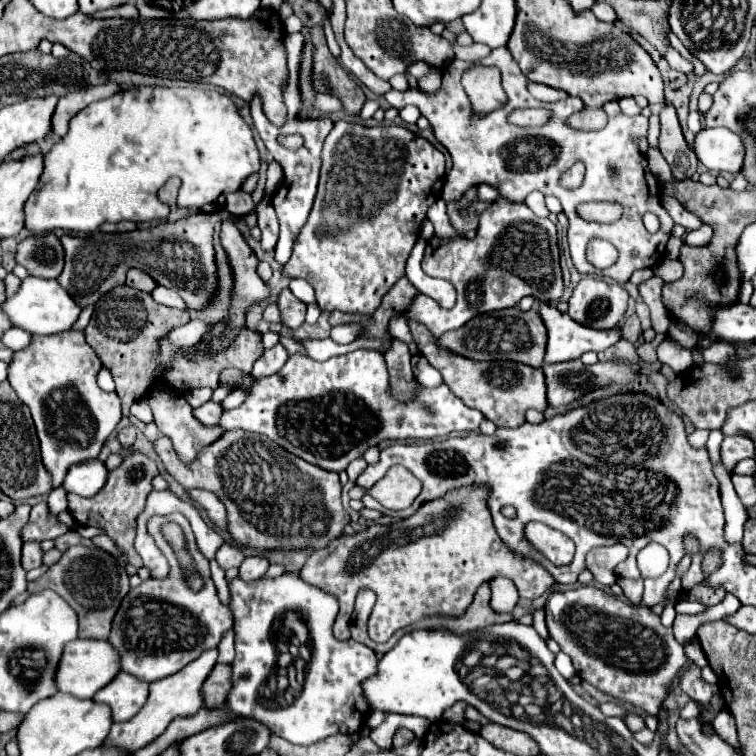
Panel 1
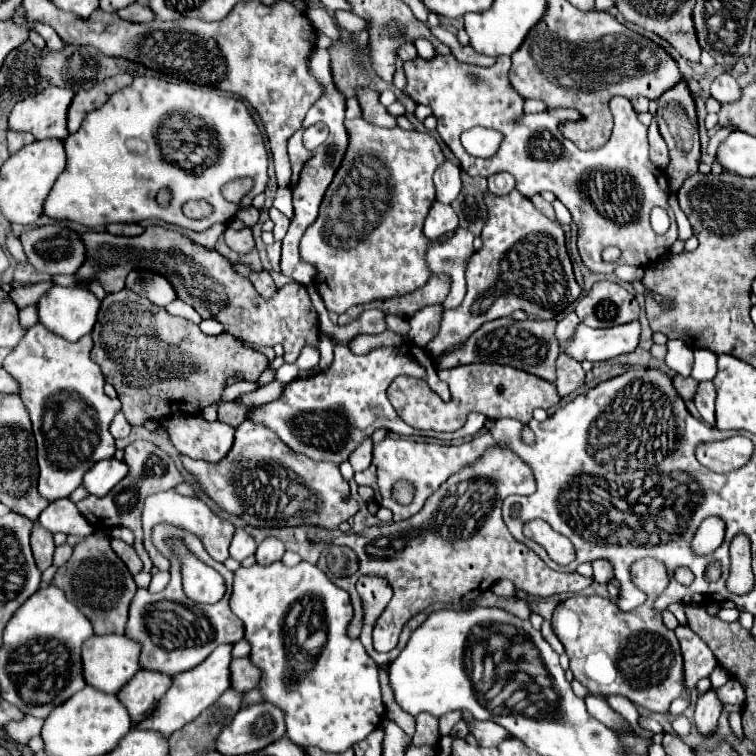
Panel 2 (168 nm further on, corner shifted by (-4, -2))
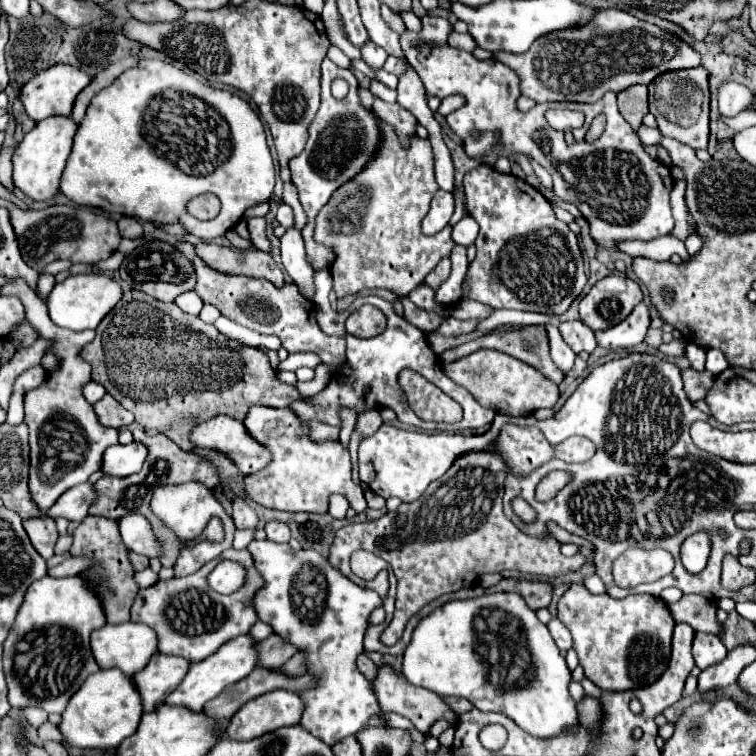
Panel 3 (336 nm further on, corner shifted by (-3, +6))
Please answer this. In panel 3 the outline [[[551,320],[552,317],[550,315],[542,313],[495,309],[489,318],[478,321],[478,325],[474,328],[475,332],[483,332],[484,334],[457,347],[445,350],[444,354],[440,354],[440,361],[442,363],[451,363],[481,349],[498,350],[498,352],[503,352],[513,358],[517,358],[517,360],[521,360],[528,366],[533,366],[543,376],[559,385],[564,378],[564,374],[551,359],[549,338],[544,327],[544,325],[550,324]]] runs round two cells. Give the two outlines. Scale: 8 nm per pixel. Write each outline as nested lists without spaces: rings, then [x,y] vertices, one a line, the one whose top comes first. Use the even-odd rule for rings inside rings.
[[[495,309],[489,318],[478,321],[475,332],[486,333],[494,327],[513,327],[518,325],[548,325],[552,317],[542,313],[513,309]]]
[[[544,325],[494,327],[494,330],[490,330],[469,342],[445,350],[444,354],[440,354],[440,361],[442,363],[451,363],[481,349],[498,350],[498,352],[503,352],[513,358],[517,358],[517,360],[521,360],[524,364],[528,364],[528,366],[533,366],[533,368],[539,370],[543,376],[546,376],[549,380],[555,382],[555,384],[561,384],[564,378],[563,372],[557,368],[557,365],[551,359],[549,338]]]

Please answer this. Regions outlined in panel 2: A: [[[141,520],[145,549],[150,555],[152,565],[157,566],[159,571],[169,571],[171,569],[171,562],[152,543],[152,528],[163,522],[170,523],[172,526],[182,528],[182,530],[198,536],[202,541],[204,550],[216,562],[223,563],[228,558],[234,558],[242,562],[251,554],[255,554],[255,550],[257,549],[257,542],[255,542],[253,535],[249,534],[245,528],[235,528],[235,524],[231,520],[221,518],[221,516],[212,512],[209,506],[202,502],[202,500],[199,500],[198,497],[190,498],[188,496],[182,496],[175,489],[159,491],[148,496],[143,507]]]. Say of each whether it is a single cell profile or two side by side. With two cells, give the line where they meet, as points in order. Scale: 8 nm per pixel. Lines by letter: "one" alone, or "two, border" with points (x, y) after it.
A: two, border (235, 528), (228, 547), (231, 557)

